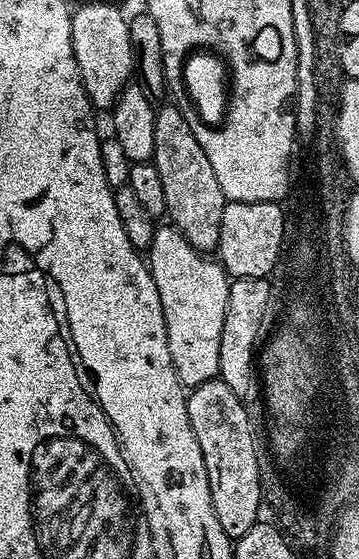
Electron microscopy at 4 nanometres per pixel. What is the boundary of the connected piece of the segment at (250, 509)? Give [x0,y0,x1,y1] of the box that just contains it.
[187,378,261,542]

